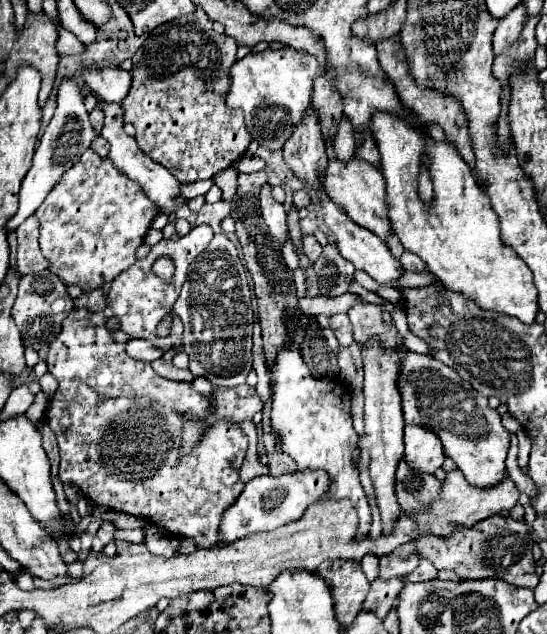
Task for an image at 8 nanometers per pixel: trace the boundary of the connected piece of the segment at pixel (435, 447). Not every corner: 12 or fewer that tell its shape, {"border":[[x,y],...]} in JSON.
{"border":[[420,426],[404,428],[406,464],[434,474],[444,462],[438,436]]}

